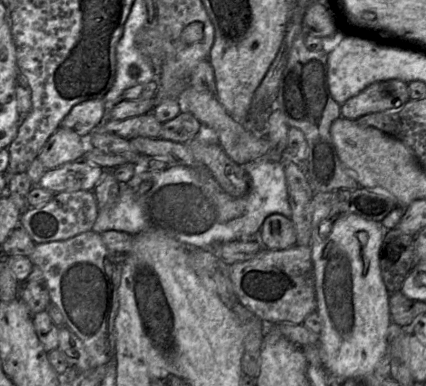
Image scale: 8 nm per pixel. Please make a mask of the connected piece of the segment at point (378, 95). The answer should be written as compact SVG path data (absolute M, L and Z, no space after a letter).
M390 79L370 84L340 106L342 117L356 120L375 112L400 109L410 99L408 83Z

